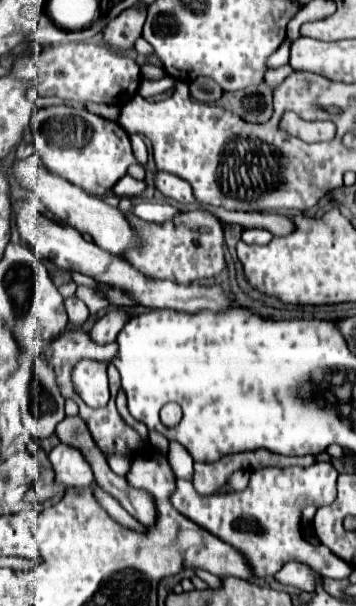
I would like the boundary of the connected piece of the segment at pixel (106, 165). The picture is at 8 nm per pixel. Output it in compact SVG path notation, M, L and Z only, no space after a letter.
M71 106L41 108L31 120L31 130L35 136L35 150L41 154L47 170L95 196L109 192L115 182L127 174L127 168L137 164L137 158L131 152L129 134L117 122L87 110L75 110Z

